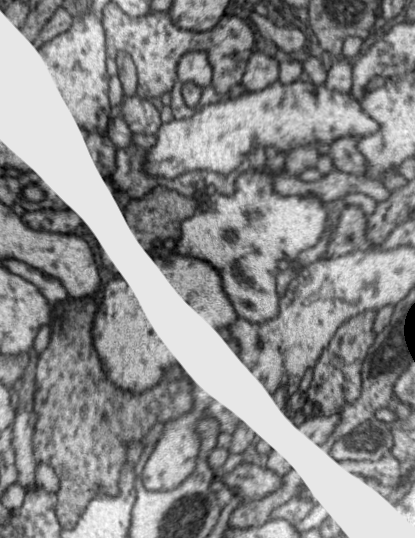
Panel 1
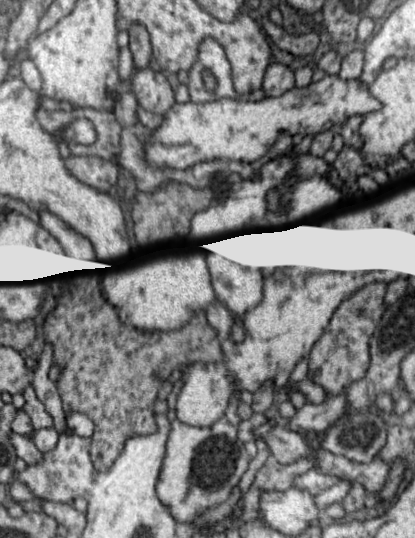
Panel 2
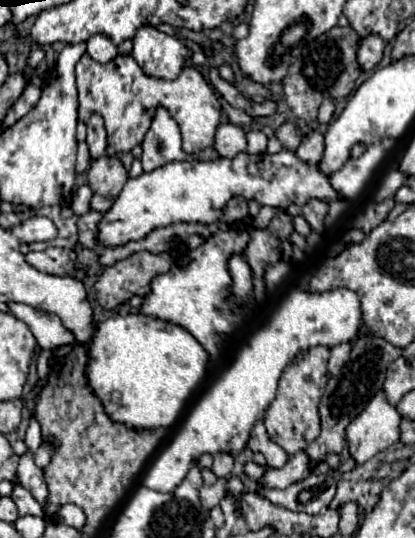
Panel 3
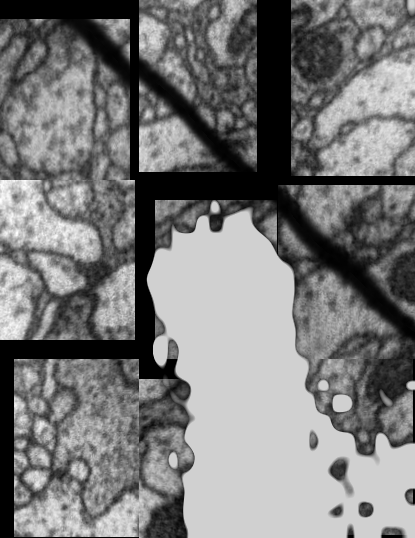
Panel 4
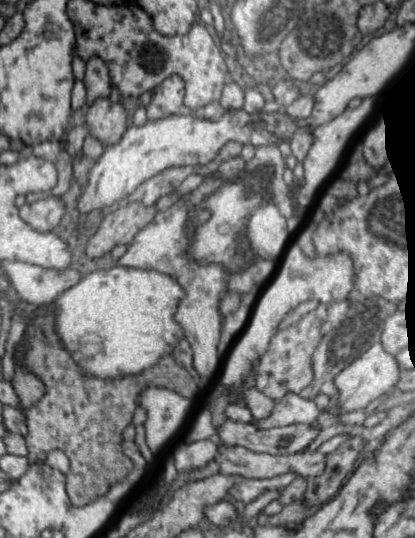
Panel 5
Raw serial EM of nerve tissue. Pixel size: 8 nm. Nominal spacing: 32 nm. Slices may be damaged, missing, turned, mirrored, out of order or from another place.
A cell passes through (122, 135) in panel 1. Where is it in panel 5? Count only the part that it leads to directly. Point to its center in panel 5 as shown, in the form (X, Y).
(75, 143)

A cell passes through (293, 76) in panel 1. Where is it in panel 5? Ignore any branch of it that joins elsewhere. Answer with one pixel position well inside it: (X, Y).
(255, 100)

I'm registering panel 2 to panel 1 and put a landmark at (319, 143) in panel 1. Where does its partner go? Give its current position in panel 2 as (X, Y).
(335, 127)

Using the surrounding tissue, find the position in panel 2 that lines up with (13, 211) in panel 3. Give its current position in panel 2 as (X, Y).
(55, 108)

